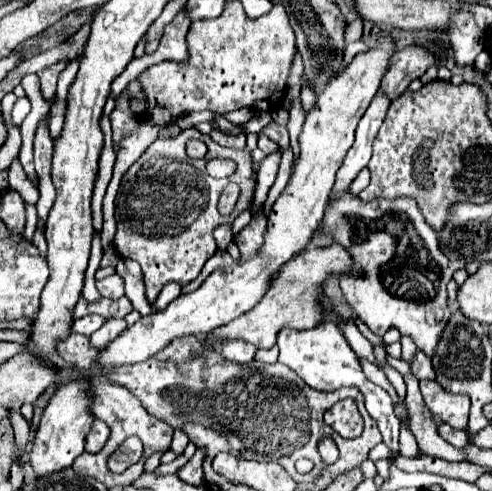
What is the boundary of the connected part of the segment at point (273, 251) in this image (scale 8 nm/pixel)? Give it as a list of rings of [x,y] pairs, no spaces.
[[[382,36],[368,52],[358,54],[344,70],[336,74],[336,78],[332,78],[326,84],[326,88],[318,96],[316,108],[310,110],[306,116],[300,134],[300,158],[296,162],[288,186],[284,188],[284,192],[280,194],[280,198],[276,200],[268,214],[268,228],[264,236],[264,248],[260,250],[260,254],[254,256],[252,260],[236,262],[228,268],[212,272],[198,290],[178,296],[162,312],[142,316],[134,326],[126,328],[120,336],[116,336],[112,342],[100,348],[96,356],[98,366],[102,364],[102,368],[118,368],[126,364],[144,362],[162,348],[166,348],[172,340],[212,332],[214,328],[232,322],[234,318],[248,312],[250,308],[254,308],[254,304],[260,302],[268,288],[272,272],[278,272],[278,268],[286,260],[290,260],[290,256],[304,250],[314,230],[318,228],[324,216],[330,190],[334,186],[334,176],[348,148],[354,142],[354,130],[358,126],[358,120],[366,112],[376,90],[380,88],[382,76],[386,74],[386,68],[390,66],[390,58],[394,54],[396,38]]]

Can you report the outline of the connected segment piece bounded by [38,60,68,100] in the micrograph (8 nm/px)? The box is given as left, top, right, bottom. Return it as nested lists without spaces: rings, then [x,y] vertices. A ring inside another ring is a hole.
[[[60,60],[44,70],[38,72],[38,78],[40,78],[40,90],[42,90],[42,96],[44,100],[52,100],[54,94],[56,94],[56,82],[58,82],[58,74],[68,66],[68,60]]]

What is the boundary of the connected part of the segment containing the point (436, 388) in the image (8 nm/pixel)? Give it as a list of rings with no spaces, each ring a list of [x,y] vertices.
[[[422,380],[420,390],[434,418],[450,424],[456,430],[468,432],[468,412],[470,412],[468,396],[448,394],[436,380]]]

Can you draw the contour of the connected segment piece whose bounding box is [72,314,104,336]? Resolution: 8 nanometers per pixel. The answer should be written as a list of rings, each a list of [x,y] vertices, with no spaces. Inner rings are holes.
[[[86,316],[86,318],[78,318],[78,320],[74,320],[74,324],[72,324],[72,330],[74,332],[78,332],[78,334],[86,334],[86,336],[90,336],[94,330],[98,330],[100,326],[102,326],[102,318],[100,316]],[[92,320],[100,320],[100,324],[92,324]]]

